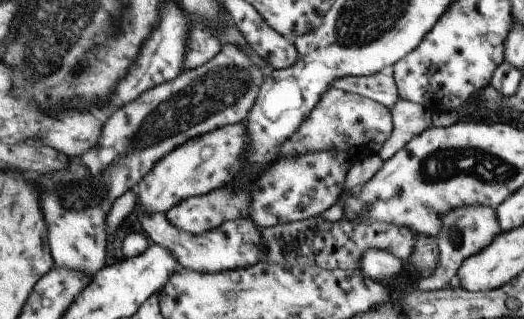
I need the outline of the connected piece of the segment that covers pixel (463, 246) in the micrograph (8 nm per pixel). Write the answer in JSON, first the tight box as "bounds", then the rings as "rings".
{"bounds":[414,205,499,291],"rings":[[[472,205],[472,207],[458,207],[458,209],[452,209],[452,211],[444,213],[440,233],[435,239],[438,265],[432,271],[432,275],[420,278],[418,283],[414,285],[414,288],[417,288],[419,291],[433,291],[453,284],[454,276],[460,268],[460,263],[464,259],[482,251],[486,245],[490,245],[499,232],[492,207]]]}

